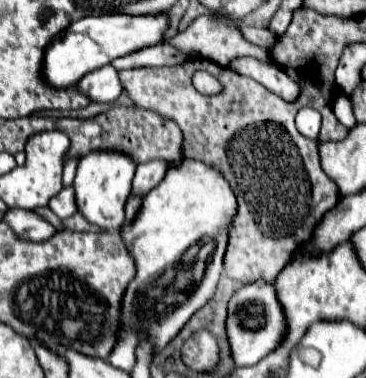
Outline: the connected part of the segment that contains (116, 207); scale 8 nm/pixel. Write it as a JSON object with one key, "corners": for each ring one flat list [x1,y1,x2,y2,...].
{"corners":[[84,155,78,161,72,187,76,193,76,207,88,223,98,225,104,231,116,231,122,227,134,171,136,167,126,159,126,155]]}

